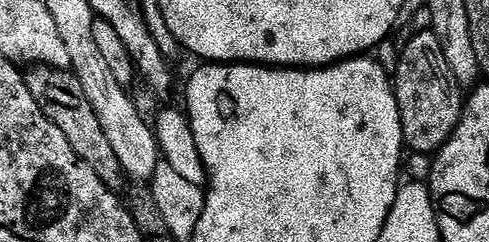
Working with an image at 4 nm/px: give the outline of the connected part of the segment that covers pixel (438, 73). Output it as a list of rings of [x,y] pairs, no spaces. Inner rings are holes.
[[[432,30],[425,31],[407,42],[394,69],[394,85],[400,106],[403,143],[409,149],[430,156],[455,132],[466,96],[444,58],[443,44],[438,36]]]

